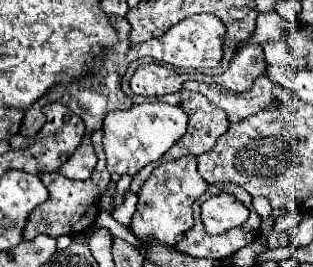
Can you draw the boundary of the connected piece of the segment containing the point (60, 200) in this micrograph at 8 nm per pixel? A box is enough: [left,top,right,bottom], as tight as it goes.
[23,129,111,241]

